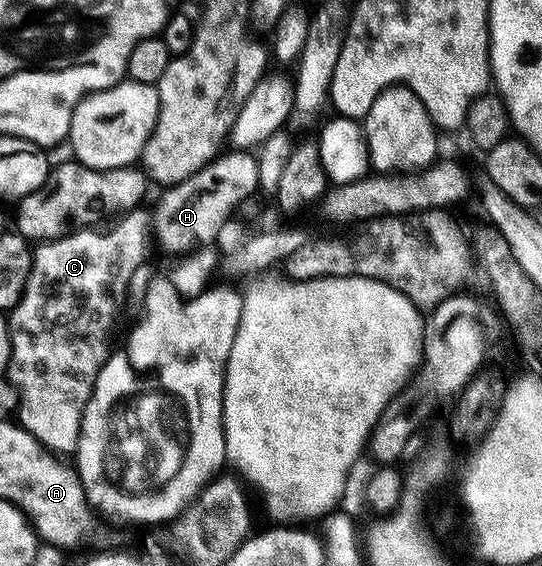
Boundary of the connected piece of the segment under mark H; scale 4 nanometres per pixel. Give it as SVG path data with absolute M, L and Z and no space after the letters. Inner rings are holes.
M242 149L231 150L231 155L227 153L219 154L218 158L211 163L201 167L195 175L188 177L182 183L175 183L167 186L166 191L158 199L158 208L152 211L152 231L162 242L162 247L166 251L178 251L185 253L194 250L199 245L210 245L215 242L214 238L218 234L223 234L224 228L229 224L232 216L237 212L240 201L244 197L255 194L258 187L258 163L253 159L253 154Z

